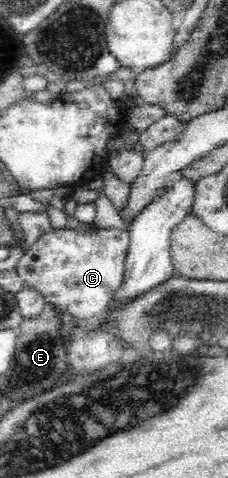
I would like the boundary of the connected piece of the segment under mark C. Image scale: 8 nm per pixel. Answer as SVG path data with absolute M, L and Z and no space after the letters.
M97 228L95 231L56 229L41 235L17 261L16 271L24 284L43 294L46 303L56 305L69 318L82 322L101 315L108 309L112 295L123 281L129 232L119 228Z

